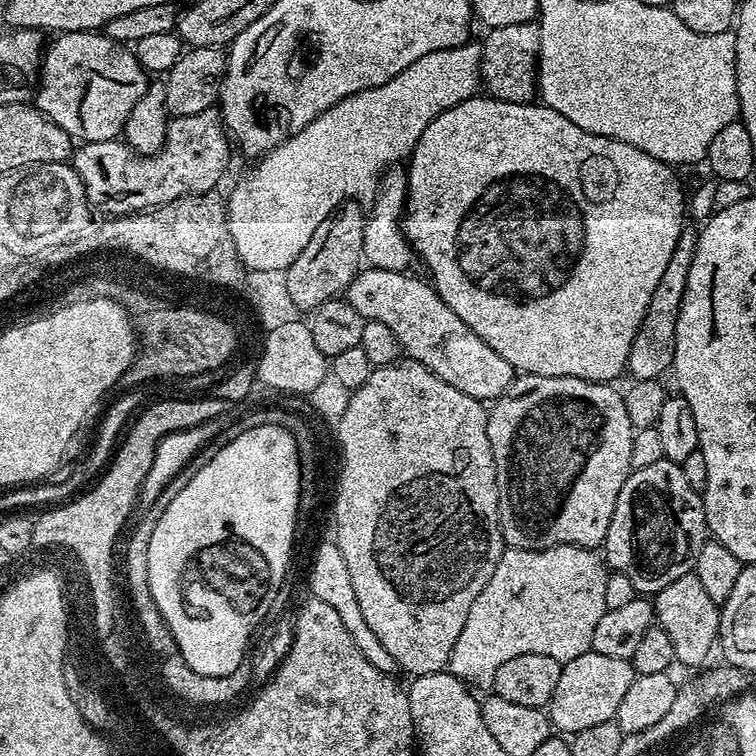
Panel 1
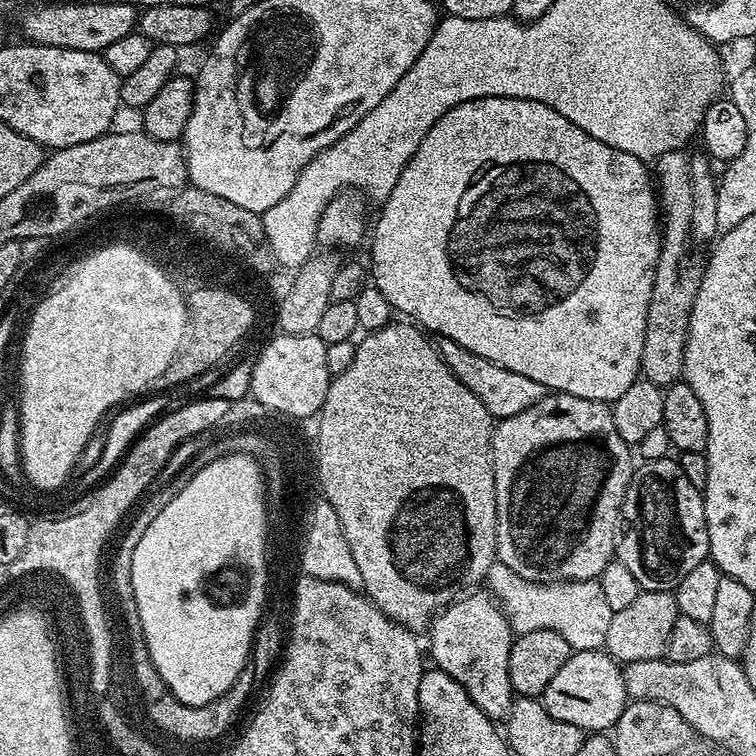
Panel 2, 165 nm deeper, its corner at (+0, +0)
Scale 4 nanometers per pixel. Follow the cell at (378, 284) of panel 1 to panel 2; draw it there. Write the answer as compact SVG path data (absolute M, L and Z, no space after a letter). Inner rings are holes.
M441 339L438 351L446 366L450 366L453 374L460 379L462 386L466 386L466 390L470 390L470 394L474 394L474 398L478 398L478 402L482 402L482 406L486 406L488 413L497 421L510 418L514 414L522 414L522 410L534 406L534 402L538 402L546 395L542 382L534 382L534 378L526 378L526 374L514 374L514 370L506 370L458 346L458 342Z

